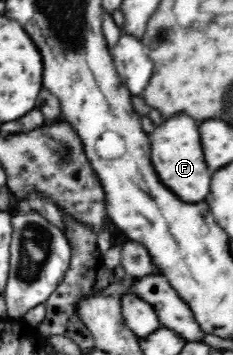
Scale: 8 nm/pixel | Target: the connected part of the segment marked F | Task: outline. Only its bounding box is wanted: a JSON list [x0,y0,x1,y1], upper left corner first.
[149,113,211,203]

